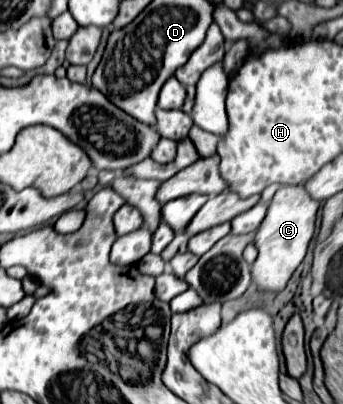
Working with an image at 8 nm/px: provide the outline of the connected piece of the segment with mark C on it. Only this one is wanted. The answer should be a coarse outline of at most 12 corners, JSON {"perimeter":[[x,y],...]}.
{"perimeter":[[283,186],[255,234],[251,282],[281,292],[303,262],[319,200]]}

